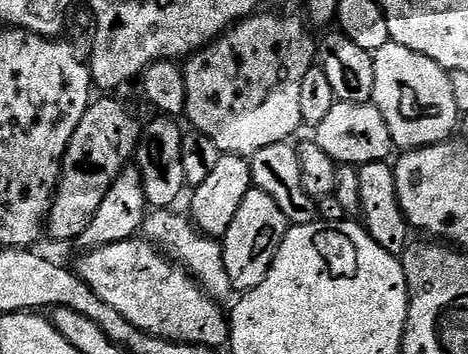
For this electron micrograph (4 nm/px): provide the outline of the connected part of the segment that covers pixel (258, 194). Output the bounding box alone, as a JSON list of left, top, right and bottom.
[221,186,288,293]

